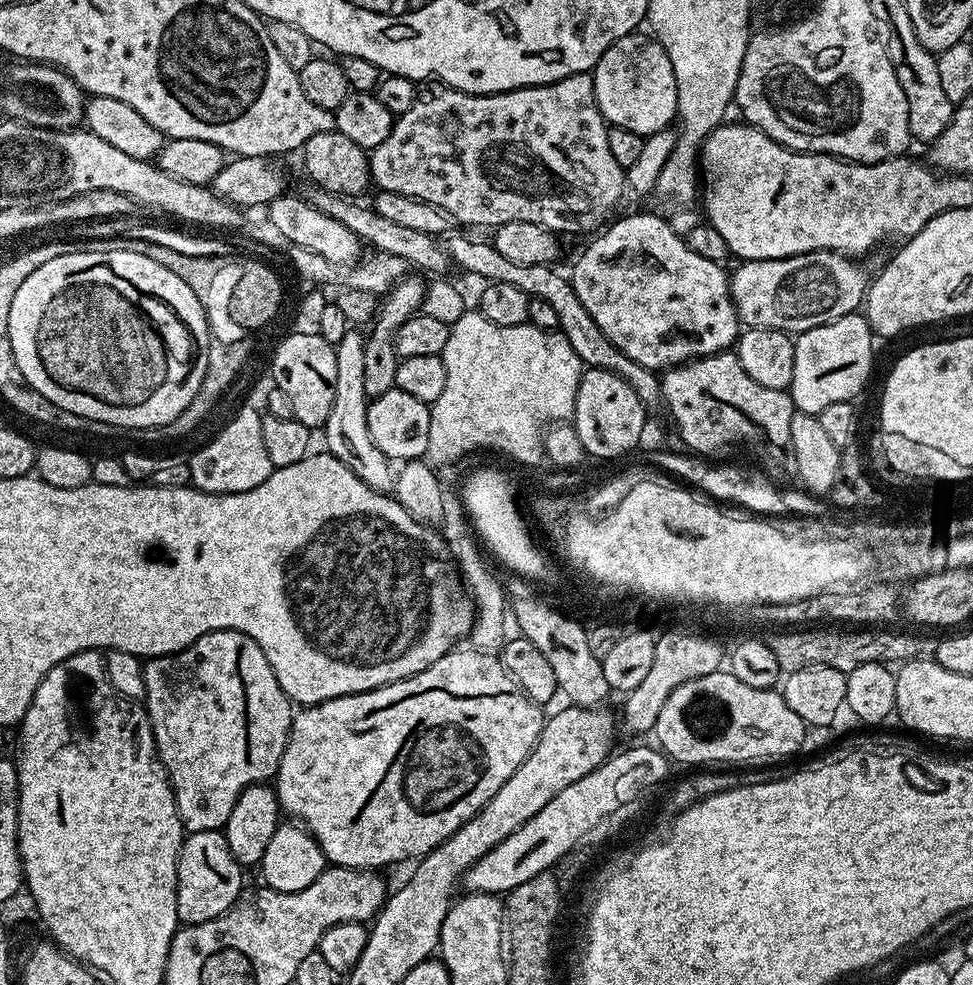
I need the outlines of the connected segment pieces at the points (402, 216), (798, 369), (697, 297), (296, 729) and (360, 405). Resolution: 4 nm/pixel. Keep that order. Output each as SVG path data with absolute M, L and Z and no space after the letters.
M579 72L556 80L552 84L534 84L531 88L515 88L513 92L490 92L486 96L474 96L471 92L459 92L457 88L447 86L435 87L429 92L422 93L421 91L412 101L410 108L395 117L390 130L390 138L386 138L382 146L371 149L368 158L370 180L375 187L377 184L381 188L381 192L370 200L370 206L378 210L382 218L387 218L389 222L398 222L401 226L407 226L419 232L444 234L450 228L448 216L444 212L449 212L460 224L495 226L517 220L518 222L534 222L544 228L549 228L554 233L563 234L563 232L588 232L596 227L599 229L613 215L611 214L612 207L619 202L620 196L622 200L625 195L624 173L626 169L618 166L618 162L614 162L614 154L610 154L609 125L604 117L594 110L592 77L589 73Z
M859 311L846 314L834 322L826 322L826 326L814 326L814 330L799 333L794 340L794 378L790 389L796 411L819 416L826 406L834 406L834 402L855 401L856 395L867 386L868 375L872 372L872 340L872 327Z
M636 212L633 216L624 216L621 220L615 220L613 219L599 233L601 236L577 258L576 265L573 266L572 272L570 271L574 294L578 294L578 302L582 302L582 306L586 306L586 314L590 314L590 318L594 318L594 322L598 322L598 330L602 330L602 334L606 334L606 338L610 338L610 342L614 342L614 346L618 346L618 350L622 350L622 354L626 354L634 362L653 370L667 370L673 366L686 364L690 360L696 360L700 356L709 356L715 352L731 349L742 331L742 325L732 301L729 273L727 271L724 273L722 270L724 268L719 263L696 254L687 244L685 237L676 233L663 215L655 216L652 212Z
M460 646L438 658L438 662L426 666L426 670L405 680L390 682L369 692L355 692L349 696L324 700L321 704L301 707L292 718L292 729L288 732L288 741L280 759L280 769L274 777L274 791L281 809L287 815L289 812L293 821L302 822L303 827L319 842L324 859L329 865L338 868L384 870L387 864L400 864L403 860L412 859L415 861L432 852L443 844L446 838L450 838L450 834L454 834L470 818L478 815L482 806L486 806L486 802L490 802L490 798L494 798L494 794L502 790L502 782L506 782L506 778L510 778L510 774L514 774L514 770L518 770L518 766L522 766L524 759L531 754L542 734L545 719L545 709L533 702L513 682L499 655L478 652L471 646Z
M349 330L334 345L334 366L338 366L338 371L334 377L334 406L330 406L330 418L326 418L322 429L323 447L331 456L338 458L338 462L354 470L366 486L388 494L394 488L394 464L386 454L382 454L382 450L378 450L378 446L374 446L374 438L370 438L370 426L366 423L370 397L366 394L365 337L356 332L359 331Z

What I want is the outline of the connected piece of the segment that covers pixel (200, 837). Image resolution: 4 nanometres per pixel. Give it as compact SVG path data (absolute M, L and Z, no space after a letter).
M223 831L185 835L176 867L176 913L180 924L201 924L229 912L245 887L242 866L228 848Z

